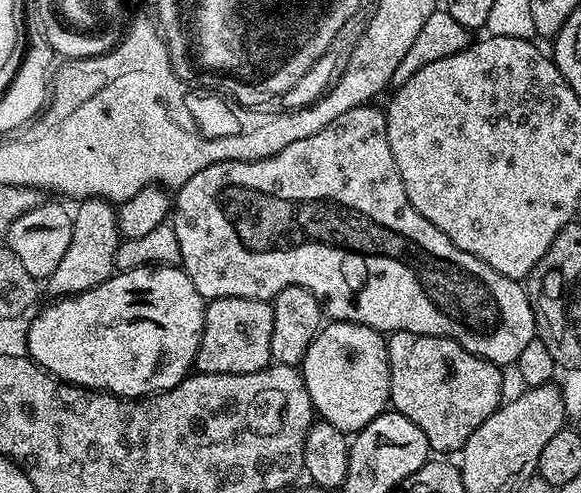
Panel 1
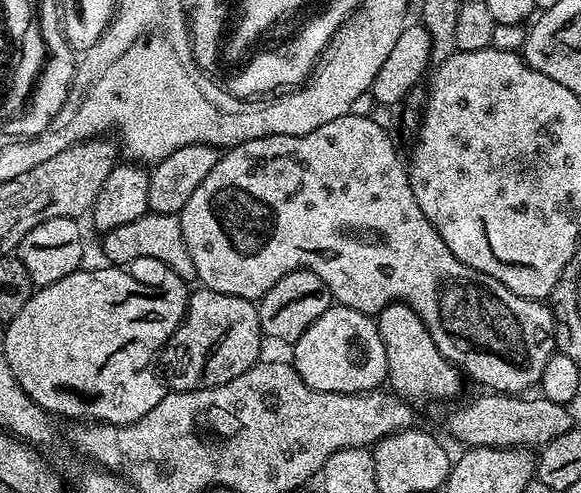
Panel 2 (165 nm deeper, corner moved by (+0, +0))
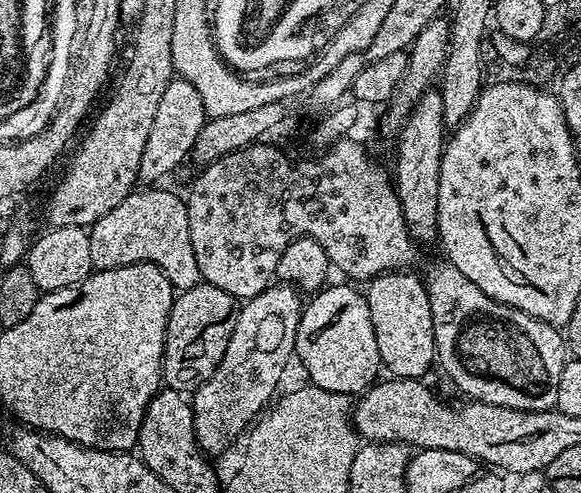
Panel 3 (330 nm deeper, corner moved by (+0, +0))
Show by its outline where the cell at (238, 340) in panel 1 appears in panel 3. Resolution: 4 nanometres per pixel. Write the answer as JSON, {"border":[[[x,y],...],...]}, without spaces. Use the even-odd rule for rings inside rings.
{"border":[[[203,282],[183,289],[173,299],[164,335],[162,380],[167,387],[188,394],[210,379],[218,362],[222,362],[222,354],[226,354],[230,334],[234,334],[237,311],[236,297],[226,294],[226,290],[218,290],[218,286]]]}

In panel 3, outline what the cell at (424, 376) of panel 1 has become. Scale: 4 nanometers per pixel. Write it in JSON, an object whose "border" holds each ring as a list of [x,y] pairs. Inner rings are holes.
{"border":[[[412,270],[382,272],[374,279],[367,281],[366,295],[370,306],[370,322],[374,322],[374,339],[378,341],[380,363],[388,368],[393,377],[401,380],[419,380],[427,377],[432,364],[437,363],[436,343],[434,342],[434,318],[430,314],[430,298],[428,286],[423,279],[415,276]]]}

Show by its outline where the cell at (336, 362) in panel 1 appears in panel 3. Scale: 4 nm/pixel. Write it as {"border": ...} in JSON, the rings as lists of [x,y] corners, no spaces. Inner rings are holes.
{"border":[[[329,283],[309,299],[309,304],[307,301],[303,305],[294,356],[315,387],[352,398],[377,383],[382,365],[367,295],[351,283],[343,283]]]}

